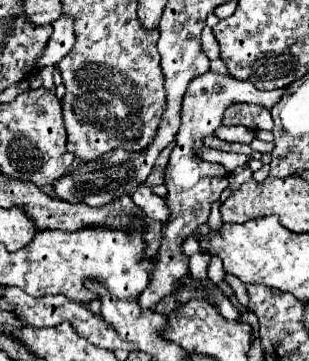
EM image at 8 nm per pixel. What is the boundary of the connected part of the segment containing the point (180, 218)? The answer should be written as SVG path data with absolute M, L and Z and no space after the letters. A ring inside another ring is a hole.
M212 71L196 77L184 93L182 99L182 125L176 133L176 147L170 153L170 161L164 173L164 187L168 189L166 205L170 209L170 219L162 223L162 243L158 249L158 263L150 285L138 297L138 305L142 309L154 309L158 301L168 295L174 295L180 287L184 287L182 277L190 273L190 257L182 251L182 243L194 235L194 231L208 221L210 205L220 199L220 195L228 189L228 171L220 163L202 161L196 151L204 149L204 139L214 137L214 131L222 125L222 113L230 103L256 103L268 109L274 107L284 95L284 89L274 91L260 91L250 81L238 81L230 75L216 75Z

